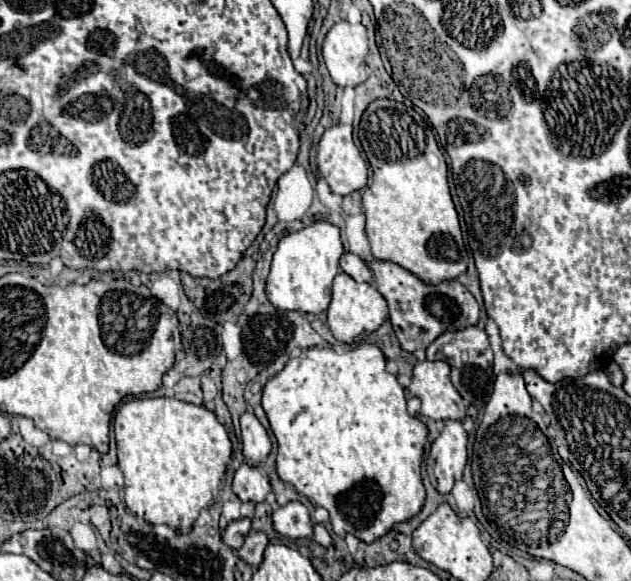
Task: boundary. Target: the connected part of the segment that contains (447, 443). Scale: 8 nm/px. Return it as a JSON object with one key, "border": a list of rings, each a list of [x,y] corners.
{"border":[[[445,421],[445,429],[431,445],[431,451],[427,457],[427,475],[431,483],[439,489],[439,493],[449,493],[455,481],[463,477],[465,465],[467,465],[467,433],[459,421]]]}

